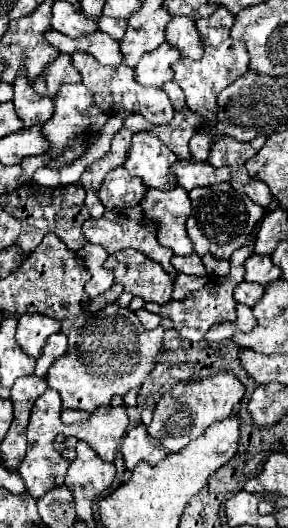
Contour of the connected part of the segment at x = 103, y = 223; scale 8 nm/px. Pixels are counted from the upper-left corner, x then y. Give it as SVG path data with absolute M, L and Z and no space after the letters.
M139 205L131 207L131 209L113 209L113 211L105 211L99 219L89 219L83 223L83 235L89 243L97 243L97 245L103 245L107 249L107 253L115 253L115 251L121 251L121 249L127 249L127 247L133 247L141 253L145 253L149 259L157 261L167 273L171 273L171 277L177 275L177 269L171 265L171 249L167 247L161 247L157 243L157 237L155 237L155 229L149 225L145 227L143 225L143 211Z

